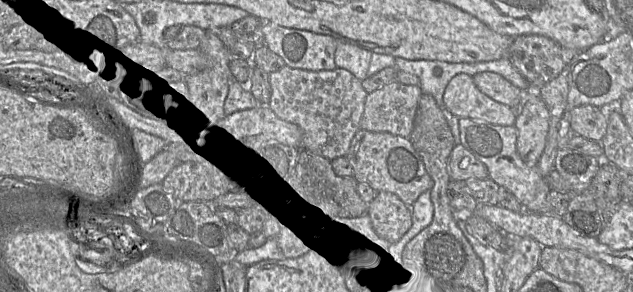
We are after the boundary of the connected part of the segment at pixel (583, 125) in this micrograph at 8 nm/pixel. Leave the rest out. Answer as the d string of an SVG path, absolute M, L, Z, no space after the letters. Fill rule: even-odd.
M581 105L570 111L570 130L576 135L600 142L606 134L607 112L592 105Z

